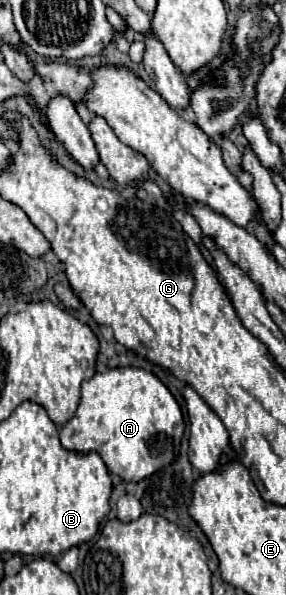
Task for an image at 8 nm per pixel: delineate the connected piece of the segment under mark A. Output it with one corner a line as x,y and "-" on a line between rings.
116,367
104,373
96,373
92,379
82,383
80,405
76,415
60,429
60,443
64,449
76,453
96,451
110,473
122,477
124,481
142,481
176,459
184,427
186,425
180,405
158,377
138,367

